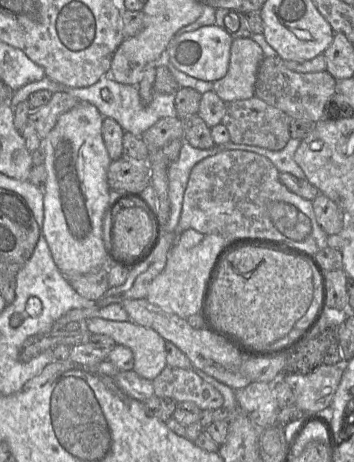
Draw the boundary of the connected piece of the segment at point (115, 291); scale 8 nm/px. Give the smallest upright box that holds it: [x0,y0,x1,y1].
[52,150,338,331]

